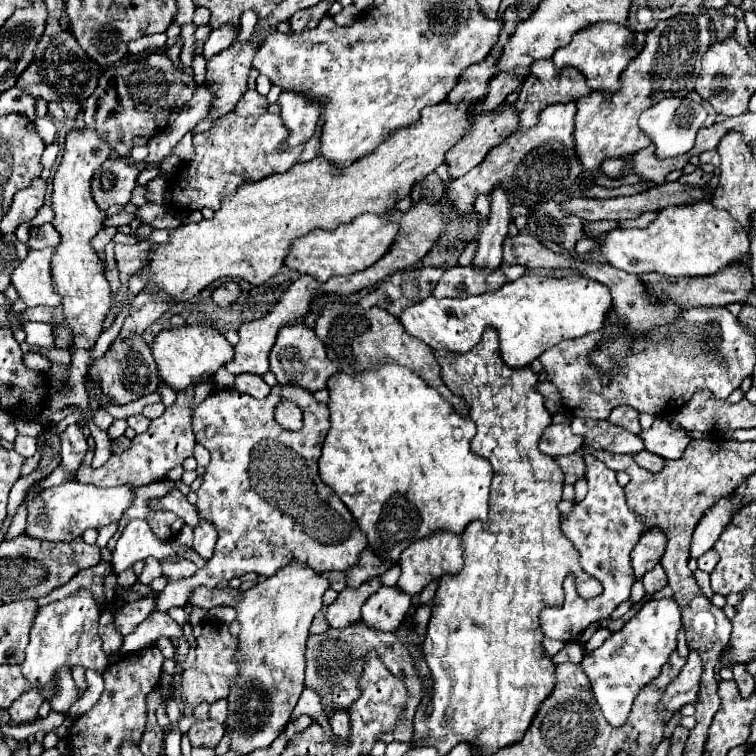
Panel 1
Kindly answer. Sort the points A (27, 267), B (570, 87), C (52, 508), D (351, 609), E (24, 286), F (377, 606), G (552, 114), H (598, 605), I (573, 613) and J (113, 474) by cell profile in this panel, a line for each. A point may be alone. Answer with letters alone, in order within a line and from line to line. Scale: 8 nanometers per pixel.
A E
B
C
D
F
G
H I
J

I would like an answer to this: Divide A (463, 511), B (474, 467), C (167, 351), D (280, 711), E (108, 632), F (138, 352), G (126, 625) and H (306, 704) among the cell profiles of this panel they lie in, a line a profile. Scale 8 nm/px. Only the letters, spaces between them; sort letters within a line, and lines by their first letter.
A B
C
D
E
F
G
H

